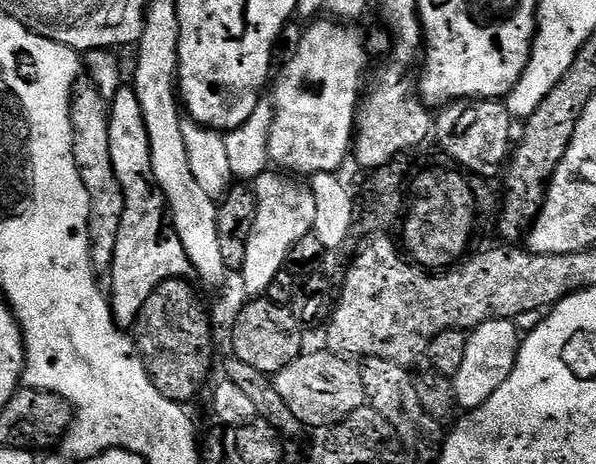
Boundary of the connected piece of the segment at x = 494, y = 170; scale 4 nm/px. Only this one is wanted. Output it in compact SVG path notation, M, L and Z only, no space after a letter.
M456 100L438 113L433 124L433 132L439 136L439 144L447 151L451 160L456 160L460 169L466 170L472 177L495 176L504 171L513 151L511 123L513 117L506 103L498 100Z

